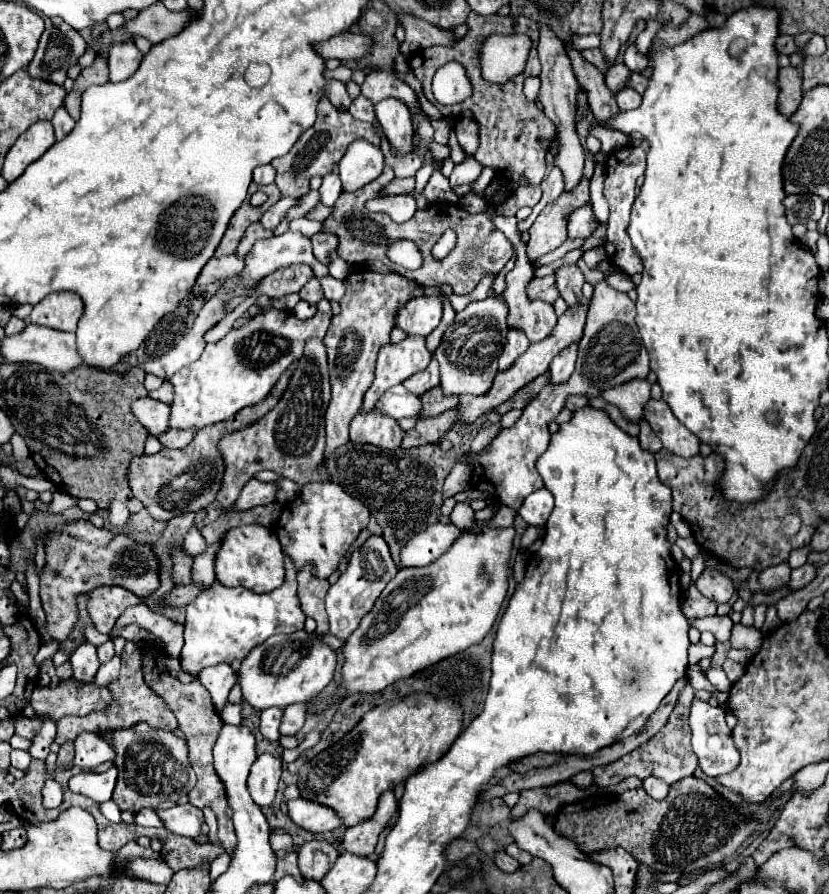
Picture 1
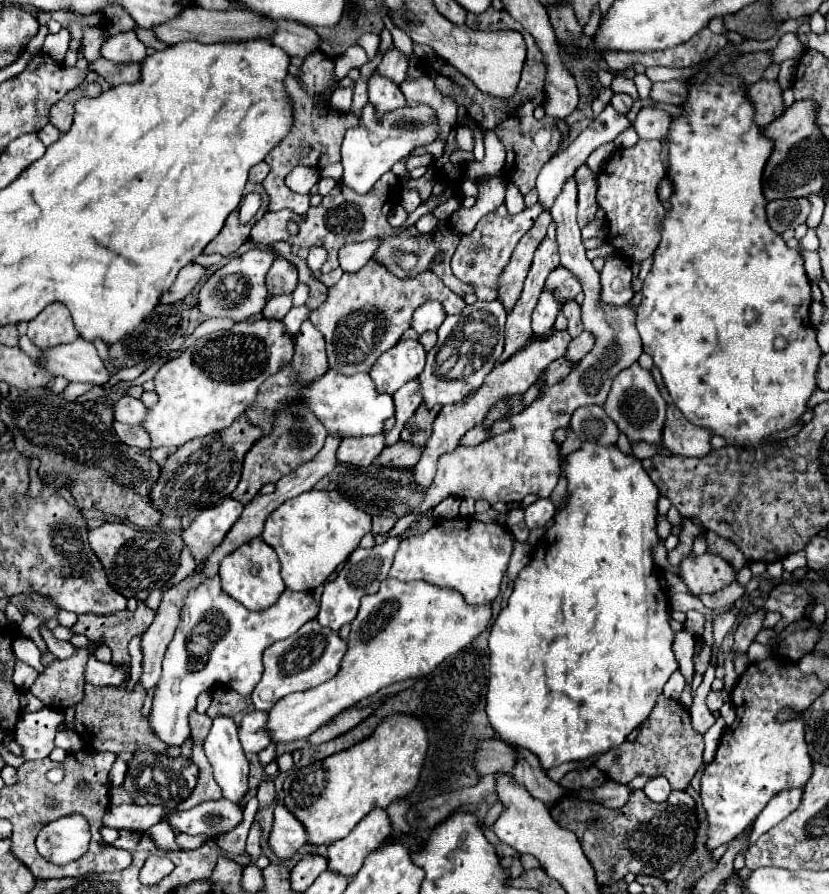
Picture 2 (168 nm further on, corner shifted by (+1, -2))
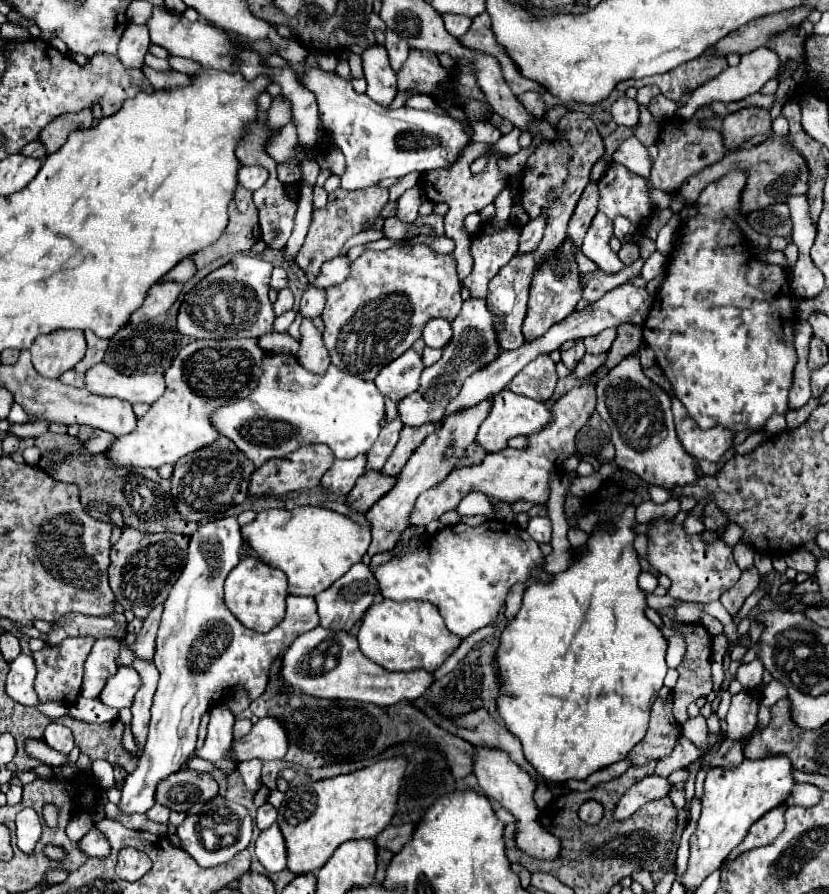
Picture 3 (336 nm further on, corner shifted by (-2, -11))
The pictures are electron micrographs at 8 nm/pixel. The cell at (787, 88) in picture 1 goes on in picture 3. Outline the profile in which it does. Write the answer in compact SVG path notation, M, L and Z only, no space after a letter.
M744 108L740 112L728 114L724 118L724 144L726 148L738 148L746 140L752 140L756 134L770 134L772 118L766 108Z

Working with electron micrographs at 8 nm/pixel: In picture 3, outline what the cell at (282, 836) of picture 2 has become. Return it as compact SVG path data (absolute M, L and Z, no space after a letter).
M278 824L260 832L256 840L256 858L268 872L282 872L286 870L286 844Z

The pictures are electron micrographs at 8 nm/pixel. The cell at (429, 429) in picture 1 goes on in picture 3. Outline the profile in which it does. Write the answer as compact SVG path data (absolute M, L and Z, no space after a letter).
M368 470L348 494L350 502L354 502L352 508L358 512L366 512L378 498L382 498L382 494L386 494L386 490L390 490L390 486L394 486L396 478L398 476L388 476L380 470Z

